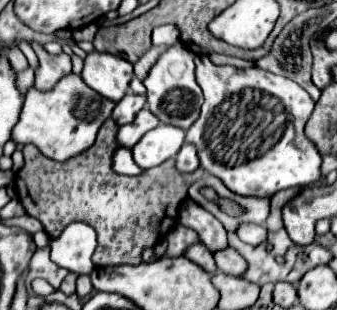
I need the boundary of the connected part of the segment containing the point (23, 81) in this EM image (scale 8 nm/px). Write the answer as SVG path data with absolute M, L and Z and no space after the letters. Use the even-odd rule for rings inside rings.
M27 68L27 70L17 74L17 90L19 90L21 96L25 96L31 86L33 86L33 70Z

